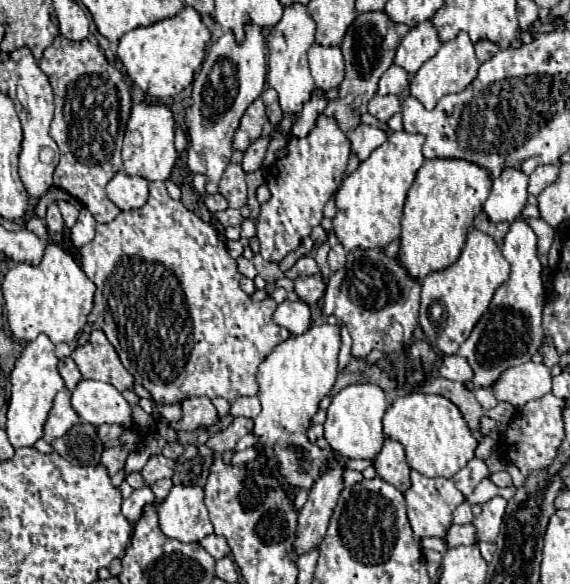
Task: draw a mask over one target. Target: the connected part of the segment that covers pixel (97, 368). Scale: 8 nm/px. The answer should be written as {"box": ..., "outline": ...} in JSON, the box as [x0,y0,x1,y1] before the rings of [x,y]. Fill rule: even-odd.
{"box":[71,330,133,392],"outline":[[[101,330],[91,332],[91,338],[85,346],[73,350],[71,358],[79,366],[79,372],[85,380],[101,380],[113,384],[119,392],[133,390],[133,376],[123,368],[115,348],[105,338]]]}

